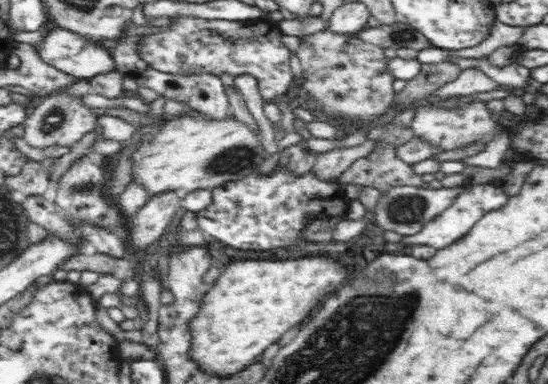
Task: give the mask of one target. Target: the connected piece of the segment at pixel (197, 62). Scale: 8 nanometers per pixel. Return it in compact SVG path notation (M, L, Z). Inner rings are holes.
M171 17L171 25L163 32L143 35L139 42L142 59L151 67L171 74L223 73L238 76L251 74L259 81L259 94L265 101L273 101L278 95L286 94L293 82L290 68L290 50L281 42L282 33L271 19L261 17L247 21L227 21L223 19L197 19L196 17Z

